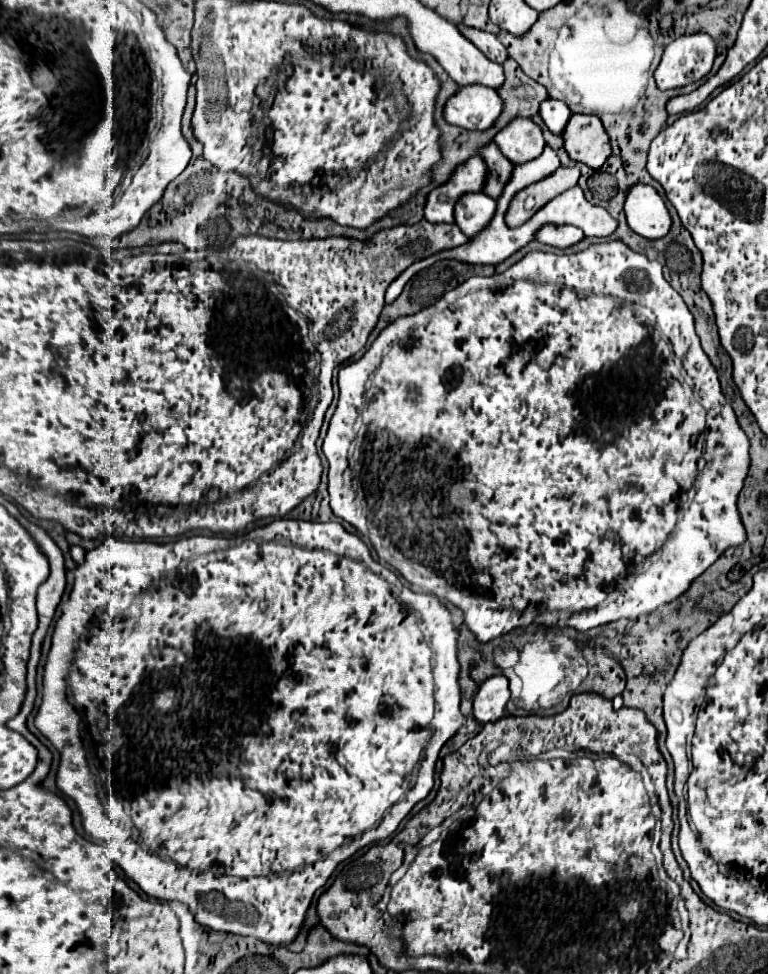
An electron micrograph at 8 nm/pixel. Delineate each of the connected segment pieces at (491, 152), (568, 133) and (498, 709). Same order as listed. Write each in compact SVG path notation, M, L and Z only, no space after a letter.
M488 142L486 146L478 148L478 156L486 162L488 172L486 172L486 182L484 182L484 192L492 198L498 198L498 192L502 192L502 184L506 184L506 176L510 176L512 162L502 156L496 144Z
M572 114L562 138L568 156L590 168L600 168L612 154L608 134L598 116Z
M490 676L478 684L474 694L474 718L480 724L496 722L504 716L506 702L510 698L510 690L506 690L504 676Z

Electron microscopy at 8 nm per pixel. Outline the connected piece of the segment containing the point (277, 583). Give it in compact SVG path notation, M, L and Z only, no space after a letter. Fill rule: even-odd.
M278 518L278 520L274 520L274 522L272 522L272 524L268 524L268 526L264 526L264 528L258 528L258 530L252 530L252 532L248 532L248 534L246 534L246 536L244 536L244 538L242 538L242 540L238 540L238 544L234 544L234 548L228 548L228 546L230 546L230 544L232 544L232 542L234 542L234 540L236 540L236 538L225 538L225 537L221 537L221 535L218 535L218 534L213 534L213 535L195 535L195 536L190 536L190 537L187 537L187 538L186 538L186 537L181 537L181 538L179 538L179 540L178 540L178 539L177 539L177 540L176 540L176 541L171 541L171 542L166 542L166 544L160 544L160 542L151 542L151 540L138 540L138 542L134 542L134 540L123 540L123 539L116 539L116 538L112 538L112 536L108 536L108 538L106 538L106 540L104 540L104 542L102 542L102 544L100 544L100 546L98 546L98 548L94 548L94 550L90 550L90 552L88 552L88 554L86 554L86 560L84 560L84 564L80 564L80 566L78 566L78 568L76 568L76 572L74 572L74 578L76 578L76 580L74 580L74 588L72 588L72 592L70 592L70 598L68 598L68 602L66 602L66 606L64 606L64 610L62 610L62 616L60 616L60 618L58 618L58 622L56 622L56 630L54 630L54 638L52 638L52 648L50 648L50 652L48 652L48 662L46 662L46 668L44 668L44 690L42 690L42 694L44 694L44 698L42 698L42 704L40 704L40 708L38 708L38 714L36 714L36 720L34 720L34 724L36 724L36 728L38 728L38 730L40 730L40 732L42 732L42 734L44 734L44 736L46 736L46 738L48 738L48 740L50 740L50 742L52 742L52 744L54 744L54 746L56 746L56 750L58 750L58 752L60 752L60 766L58 766L58 774L56 774L56 786L58 786L58 788L60 788L60 790L62 790L62 792L64 792L64 794L66 794L66 796L70 796L70 798L72 798L72 800L74 800L74 802L76 802L76 806L78 806L78 810L80 810L80 814L82 814L82 824L84 824L84 830L86 830L86 834L90 834L90 836L92 836L92 838L94 838L94 840L98 840L98 842L100 842L100 844L104 844L104 846L106 846L106 848L108 848L108 850L110 850L110 854L108 854L108 856L110 856L110 858L112 858L112 860L114 860L114 862L116 862L116 864L118 864L118 866L120 866L120 868L122 868L122 870L124 870L124 874L126 874L126 876L128 876L128 878L132 878L132 880L134 880L134 882L136 882L136 884L138 884L138 886L140 886L140 888L142 888L142 890L144 890L144 892L146 892L146 894L148 894L148 896L154 896L154 898L160 898L160 900L178 900L178 902L182 902L182 904L188 904L188 908L190 908L190 912L192 912L192 914L194 914L194 918L196 918L196 922L198 922L198 924L202 924L202 926L208 926L208 928L212 928L212 930L222 930L222 932L230 932L230 934L238 934L238 936L254 936L254 938L258 938L258 940L262 940L262 942L266 942L266 944L288 944L288 942L292 942L292 940L294 940L294 938L296 938L296 934L298 934L298 930L300 930L300 926L302 926L302 922L304 922L304 916L306 916L306 910L308 910L308 906L310 906L310 900L312 900L312 896L314 896L314 892L316 892L316 890L318 890L318 888L320 888L320 886L324 886L324 882L326 882L326 880L328 880L328 876L330 876L330 874L332 874L332 872L334 872L334 868L336 868L336 866L338 866L338 864L340 864L340 862L342 862L342 860L346 860L346 858L350 858L350 856L352 856L352 854L354 854L354 852L356 852L356 850L360 850L360 848L364 848L364 846L368 846L368 844L370 844L370 842L374 842L374 840L380 840L380 838L386 838L386 836L388 836L388 834L392 834L392 832L394 832L394 830L396 830L396 828L398 828L398 824L400 824L400 822L402 822L402 821L403 821L403 820L404 820L404 819L405 819L405 818L406 818L406 817L407 817L407 816L408 816L408 815L409 815L409 814L410 814L410 811L411 811L411 809L412 809L412 808L413 808L413 807L414 807L414 806L415 806L415 805L416 805L416 802L418 802L418 800L422 800L422 798L424 798L424 796L426 796L426 794L428 794L428 792L430 792L430 788L433 788L433 785L434 785L434 773L435 773L435 765L436 765L436 761L437 761L437 759L438 759L438 755L439 755L439 752L440 752L440 748L442 748L442 744L444 744L444 742L446 742L446 740L448 740L448 738L450 738L450 736L452 736L452 734L454 734L454 732L456 732L456 730L458 730L458 728L460 728L460 724L462 724L462 712L460 712L460 686L458 686L458 670L460 670L460 666L458 666L458 660L456 660L456 638L458 638L458 632L456 632L456 628L454 628L454 626L452 626L452 618L450 618L450 612L448 612L448 610L446 610L446 608L444 608L444 606L442 606L442 604L440 604L440 602L438 602L438 600L436 600L436 598L434 598L434 596L428 596L428 594L418 594L418 592L412 592L412 590L410 590L410 588L406 588L406 586L402 586L402 582L400 582L400 580L398 580L398 576L396 576L396 574L394 574L394 572L390 572L390 570L386 570L386 568L384 568L384 566L382 566L382 564L378 564L378 562L374 562L374 560L370 560L370 550L368 550L368 546L366 546L366 544L364 544L364 542L362 542L362 540L360 540L360 538L358 538L358 536L354 536L354 534L350 534L350 532L346 532L346 530L344 530L344 528L342 528L342 526L340 526L340 524L336 524L336 522L332 522L332 524L316 524L316 522L304 522L304 520L294 520L294 518ZM112 592L120 592L120 596L122 596L122 598L126 598L126 600L136 600L136 598L138 598L138 596L140 596L140 594L142 594L142 596L140 596L140 600L138 600L138 604L130 604L130 608L128 608L128 612L102 612L102 618L100 618L100 628L98 628L98 632L96 632L96 634L92 634L92 636L90 636L90 638L86 638L86 640L80 640L80 644L78 644L78 652L76 652L76 640L78 640L78 636L82 636L82 634L84 634L84 630L86 630L86 628L82 628L82 596L84 596L84 600L86 600L86 624L88 624L88 622L90 622L90 620L92 620L92 618L94 618L94 616L96 616L96 614L98 614L98 612L100 612L100 610L102 610L102 608L104 608L104 606L106 606L106 602L108 602L108 594L112 594ZM424 638L426 638L426 640L428 640L428 642L430 642L430 648L432 648L432 668L430 668L430 648L428 648L428 644L426 644L426 640L424 640ZM68 670L70 670L70 678L68 678L68 682L70 682L70 692L74 692L74 700L76 700L76 704L78 704L78 706L80 706L80 708L84 708L84 712L86 712L86 722L88 722L88 730L90 730L90 734L92 734L92 740L94 740L94 748L96 748L96 756L98 756L98 758L100 758L100 762L104 762L104 766L106 766L106 768L108 768L108 774L112 774L112 786L118 786L118 792L120 792L120 790L122 790L122 792L128 792L128 794L130 794L130 796L132 796L132 798L134 798L134 808L132 808L132 812L130 812L130 816L132 816L132 822L134 822L134 834L136 834L136 836L132 836L132 832L120 832L120 830L122 830L122 826L120 826L120 824L118 824L118 822L116 822L116 820L110 820L110 818L108 818L108 814L106 814L106 810L104 810L104 804L102 804L102 800L100 800L100 798L98 798L98 790L96 790L96 784L94 784L94 776L92 776L92 774L90 774L90 770L88 770L88 762L86 762L86 752L84 752L84 746L82 746L82 740L80 740L80 728L78 728L78 724L80 724L80 716L78 716L78 712L76 712L76 708L74 708L74 706L72 706L72 704L70 704L70 702L68 702L68 684L66 684L66 676L68 676ZM168 688L174 688L174 690L176 690L176 694L180 694L180 698L182 698L182 700L180 700L180 704L178 704L178 708L172 708L172 710L166 710L166 694L164 694L164 696L162 696L162 700L160 700L160 692L166 692L166 690L168 690ZM104 706L106 706L106 712L108 712L108 728L104 728ZM416 762L418 762L418 776L414 776L414 784L412 784L412 786L411 786L411 788L410 788L410 790L409 790L409 791L408 791L408 786L410 786L410 776L412 776L412 772L414 772L414 766L416 766ZM178 776L186 776L186 778L188 778L188 784L180 784L180 782L178 782ZM300 866L304 866L304 867L303 867L303 868L302 868L302 869L301 869L301 870L299 870L299 871L297 871L297 872L294 872L294 873L293 873L293 874L280 874L280 872L284 872L284 870L288 870L288 872L292 872L292 870L294 870L294 868L300 868Z

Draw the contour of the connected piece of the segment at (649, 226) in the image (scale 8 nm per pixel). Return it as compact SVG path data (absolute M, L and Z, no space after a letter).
M632 184L626 202L624 202L624 212L628 226L644 236L644 238L662 238L670 230L672 218L668 214L668 208L664 200L658 196L656 188L648 184Z

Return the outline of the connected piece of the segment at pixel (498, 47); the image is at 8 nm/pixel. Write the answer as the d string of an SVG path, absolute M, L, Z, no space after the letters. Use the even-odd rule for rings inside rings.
M456 24L456 28L460 30L460 34L464 38L468 38L476 48L480 48L492 62L498 62L502 64L508 54L506 54L506 48L498 42L498 38L490 32L484 32L480 28L472 28L472 26L466 26L466 24Z

